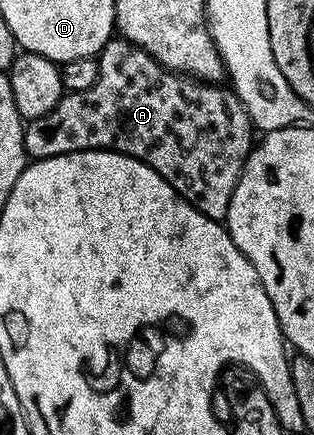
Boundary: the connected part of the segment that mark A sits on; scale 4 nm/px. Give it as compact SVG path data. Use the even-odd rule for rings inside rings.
M119 37L109 39L108 44L101 49L98 58L100 61L100 76L98 81L94 81L94 85L90 89L85 91L69 91L60 98L58 105L54 109L50 109L50 113L46 113L37 119L27 120L24 128L24 144L29 156L33 160L38 160L45 159L46 157L58 157L59 155L74 153L75 151L117 151L123 155L134 157L146 165L150 165L150 169L158 172L186 202L194 205L194 209L206 213L206 217L221 221L227 220L228 210L230 209L230 197L234 193L234 185L238 185L241 169L244 168L244 163L248 159L254 143L254 138L252 139L254 129L251 125L251 119L240 98L236 96L236 92L231 89L223 91L223 86L202 83L187 77L181 78L179 74L165 71L162 64L154 61L154 57L150 57L150 53L146 53L138 45L134 45L130 41Z

